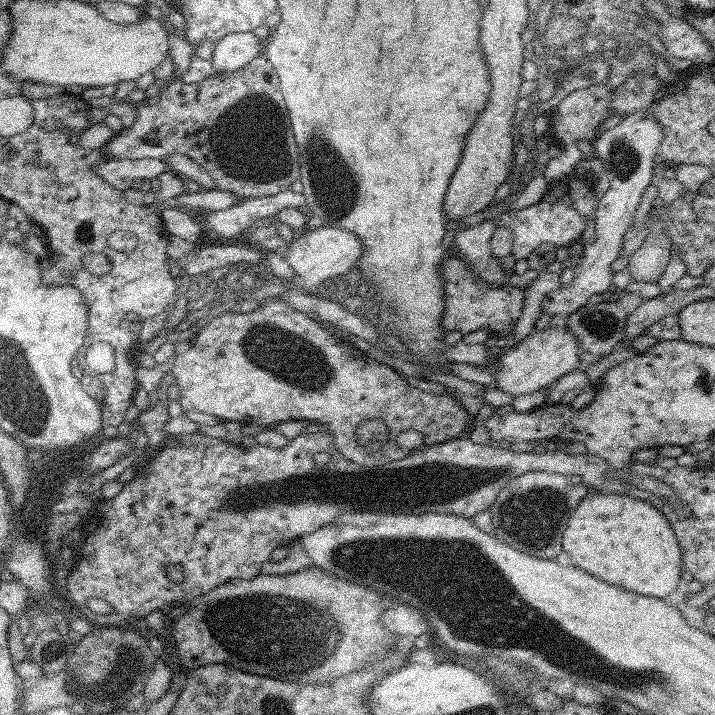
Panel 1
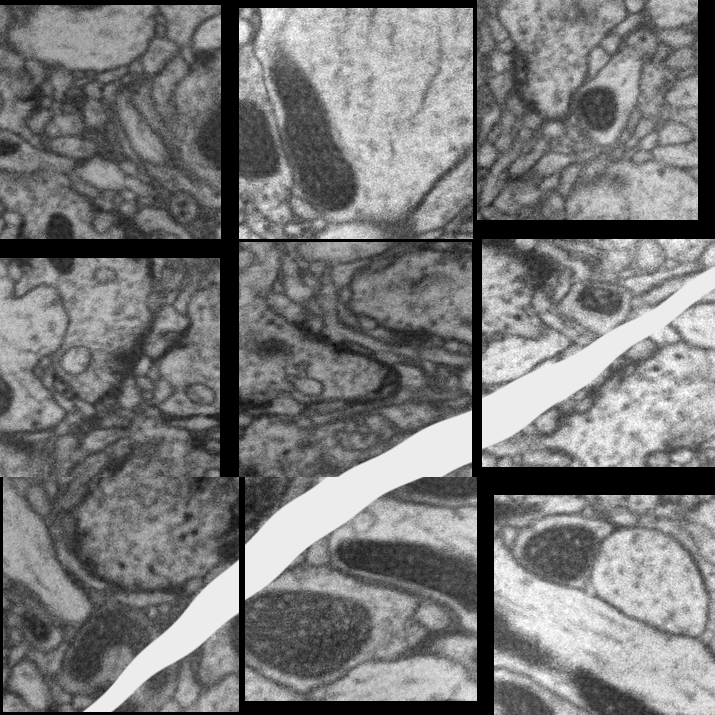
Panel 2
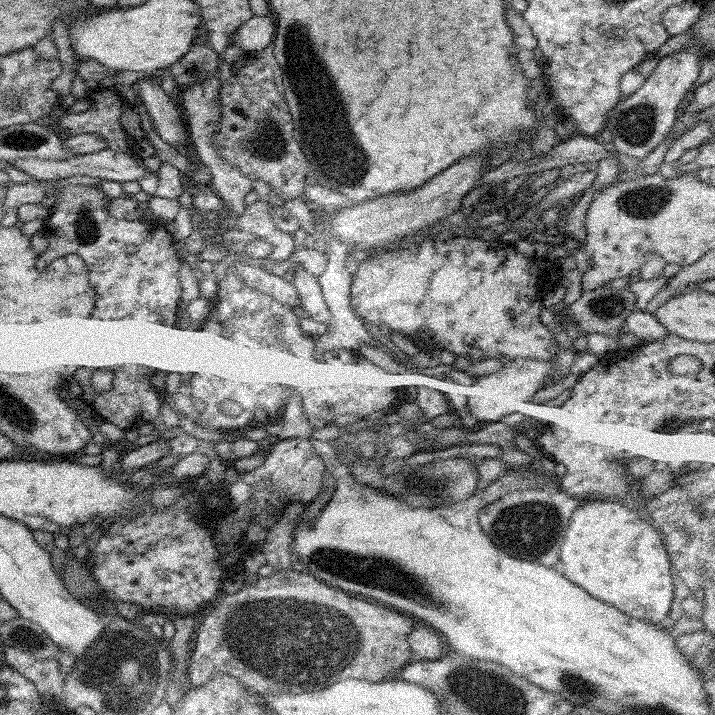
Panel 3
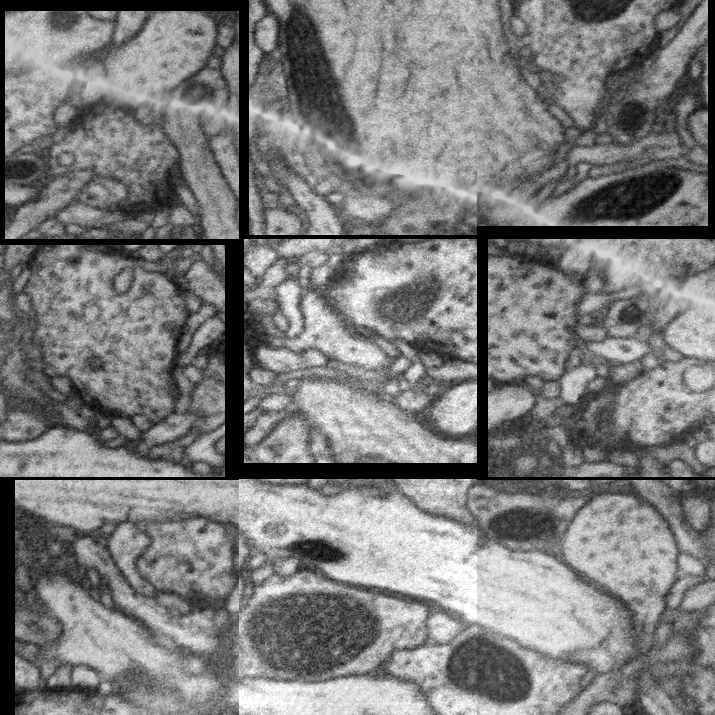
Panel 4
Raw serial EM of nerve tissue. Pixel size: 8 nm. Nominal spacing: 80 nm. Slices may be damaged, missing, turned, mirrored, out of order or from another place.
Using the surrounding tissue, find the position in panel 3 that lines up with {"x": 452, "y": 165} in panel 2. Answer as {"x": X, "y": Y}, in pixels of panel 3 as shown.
{"x": 465, "y": 148}

